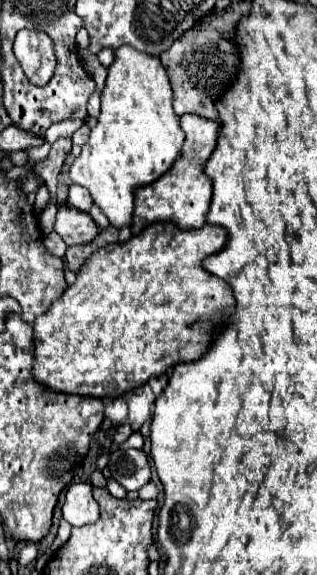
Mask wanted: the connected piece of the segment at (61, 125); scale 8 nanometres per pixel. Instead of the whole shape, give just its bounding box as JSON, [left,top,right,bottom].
[44,120,84,142]

